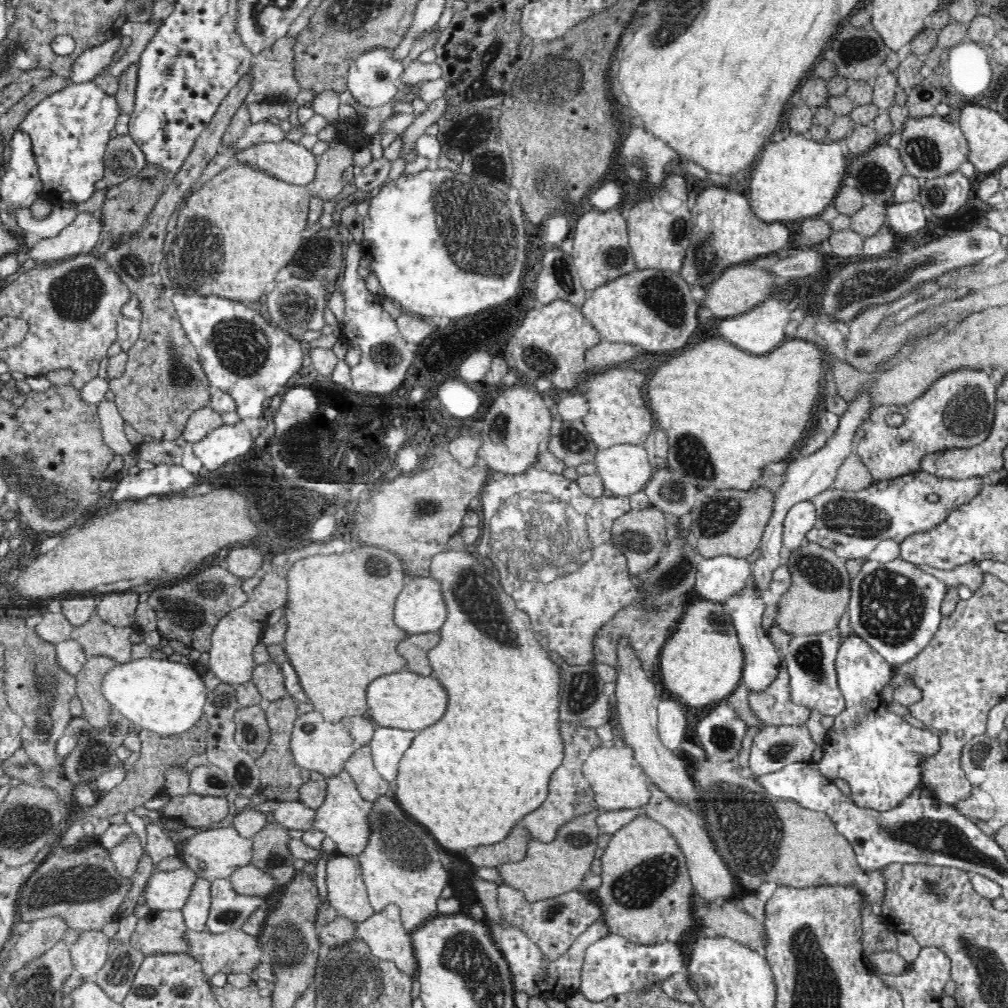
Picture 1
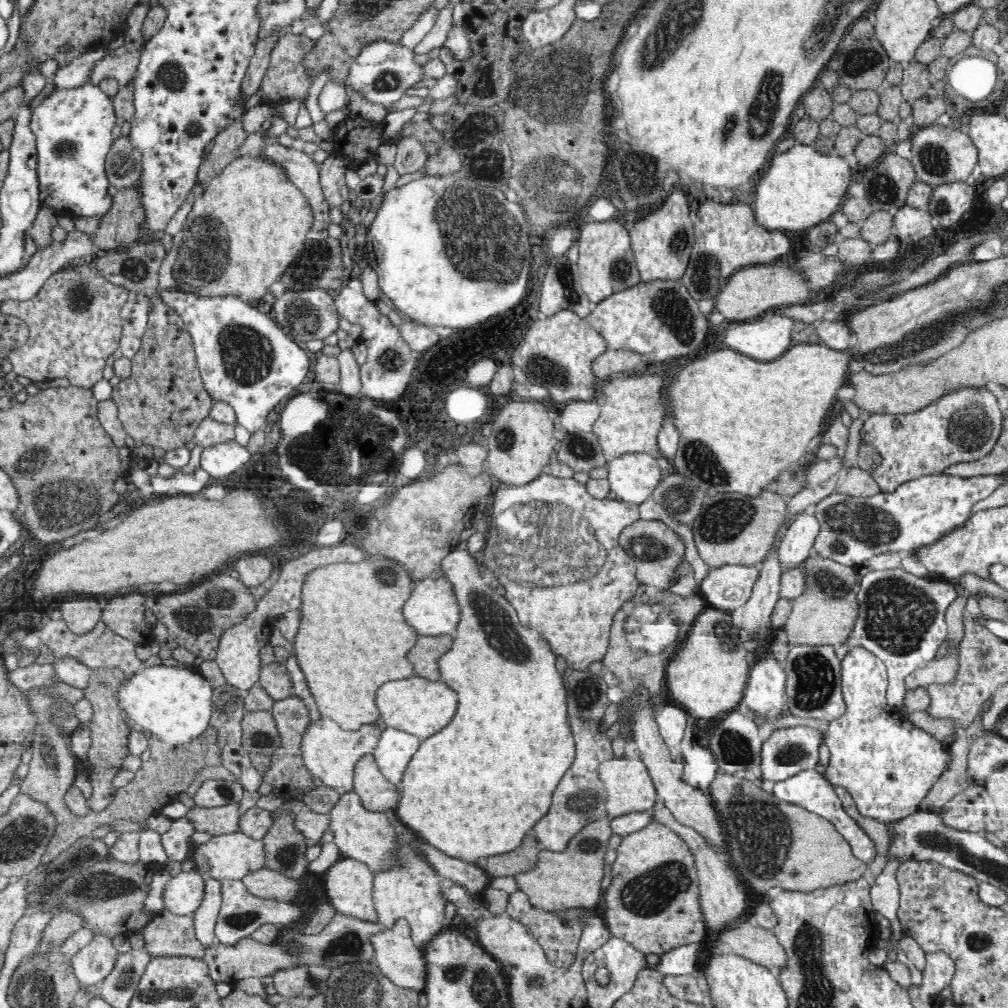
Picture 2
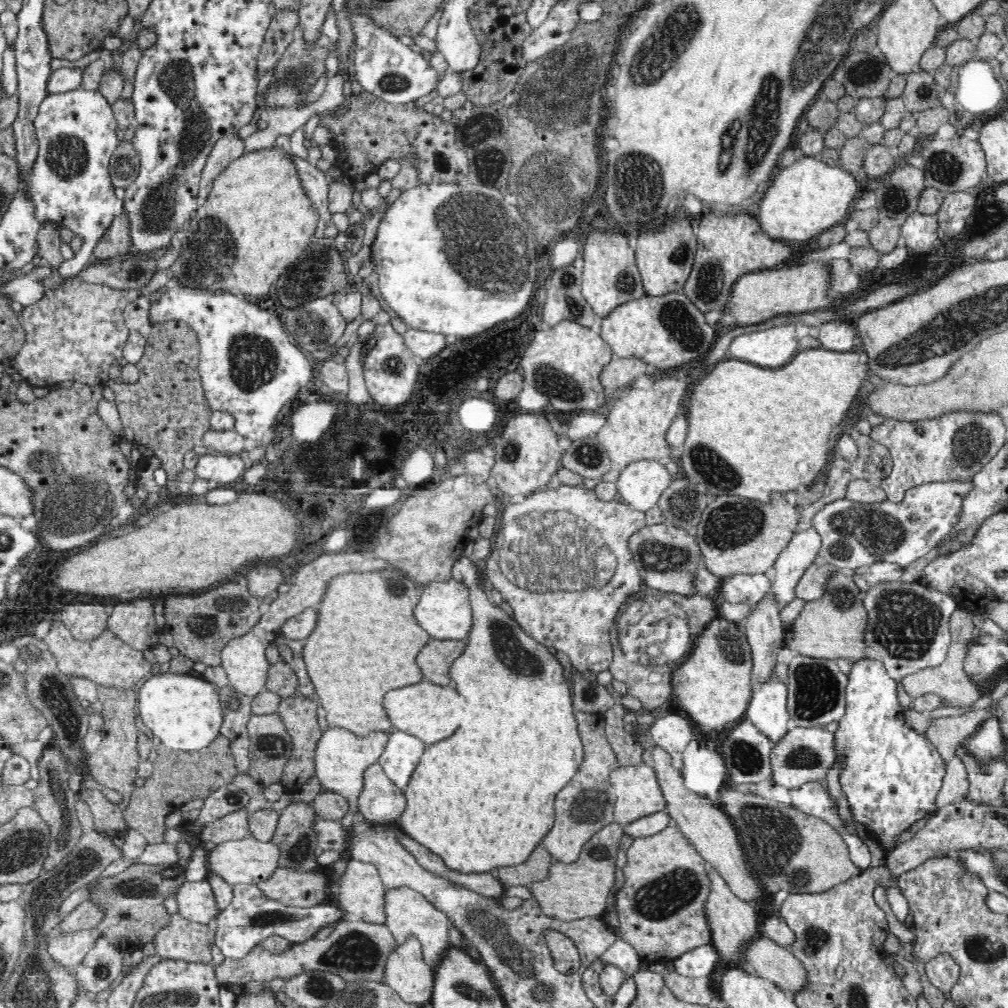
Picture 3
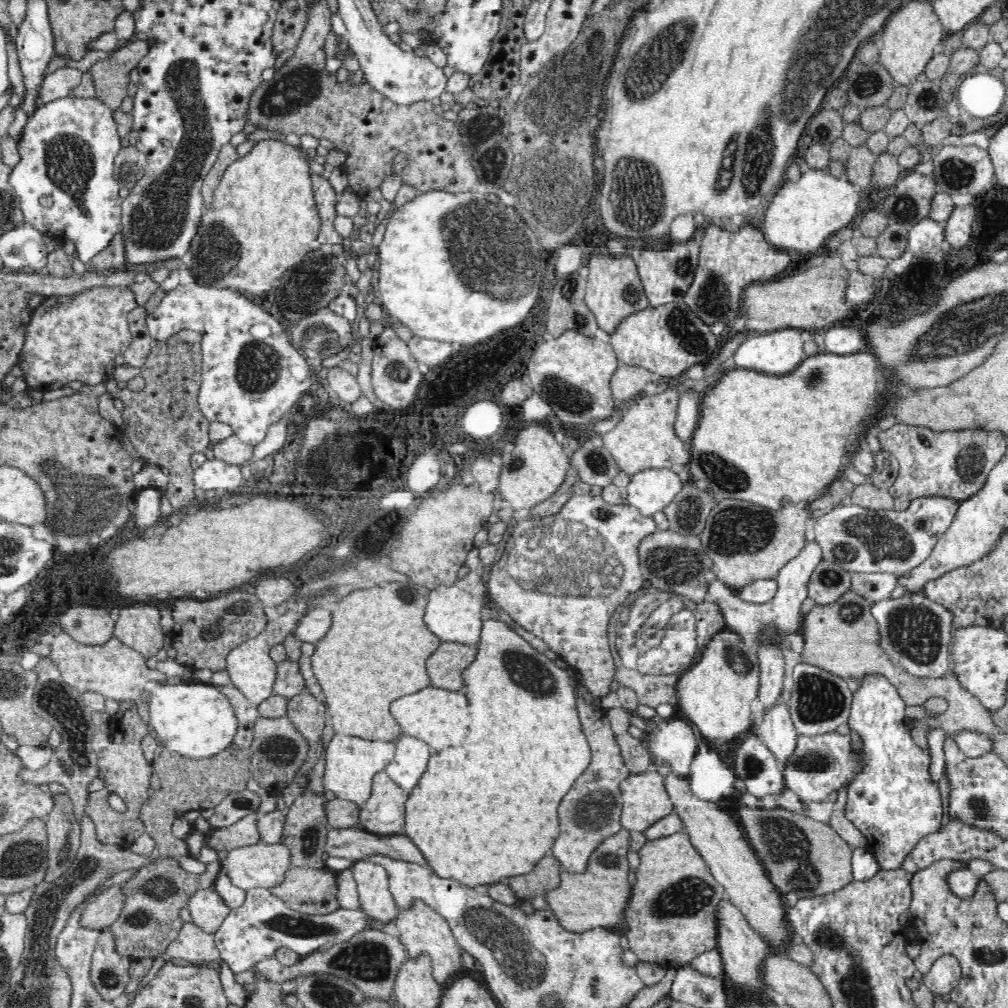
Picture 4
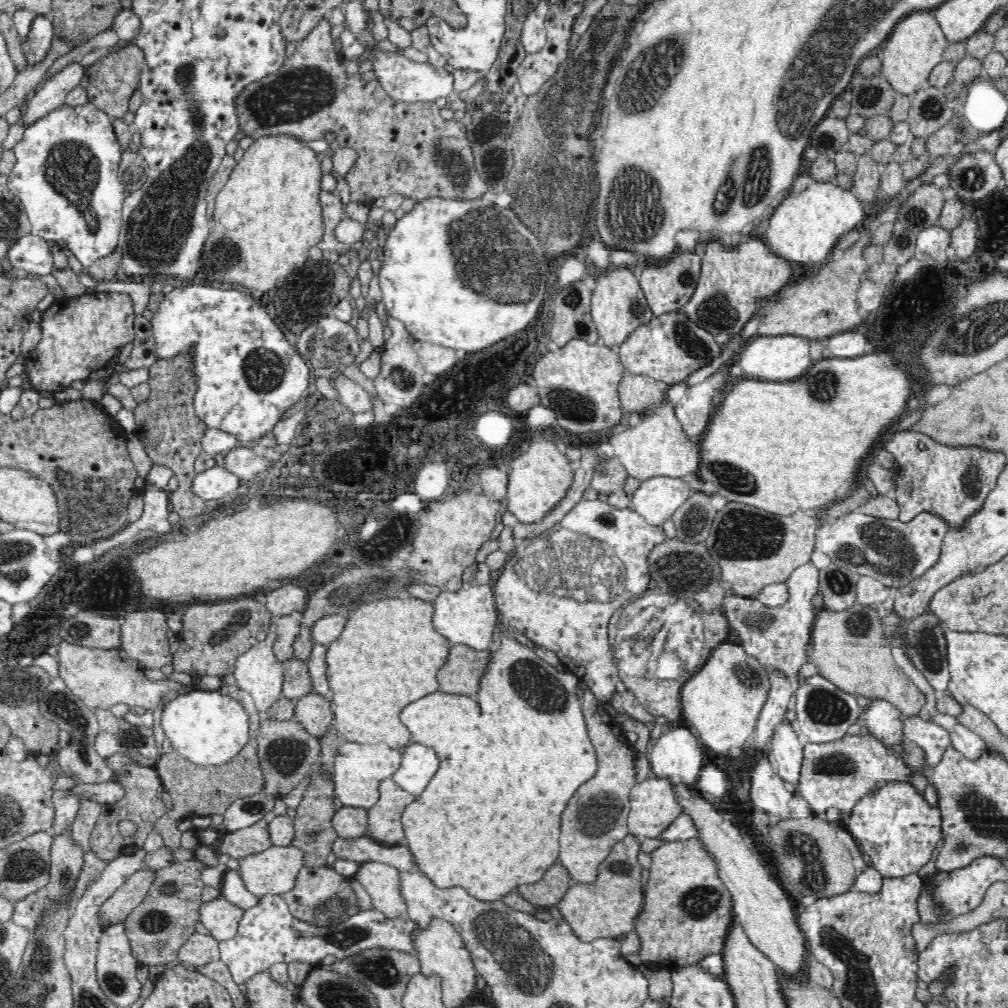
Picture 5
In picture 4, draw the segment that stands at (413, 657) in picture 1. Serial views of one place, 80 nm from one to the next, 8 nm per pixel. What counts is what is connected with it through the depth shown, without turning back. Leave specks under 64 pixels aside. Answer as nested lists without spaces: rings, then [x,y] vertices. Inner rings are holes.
[[[440,642],[436,652],[426,660],[426,671],[434,687],[463,691],[462,672],[474,660],[475,646]]]

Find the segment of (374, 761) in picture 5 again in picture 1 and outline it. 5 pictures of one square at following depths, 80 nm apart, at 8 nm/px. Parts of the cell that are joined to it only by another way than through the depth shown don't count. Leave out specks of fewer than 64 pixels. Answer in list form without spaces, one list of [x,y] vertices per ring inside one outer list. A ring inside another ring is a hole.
[[[316,710],[307,714],[298,712],[290,732],[292,755],[302,768],[332,776],[345,769],[347,758],[356,748],[364,744],[370,746],[375,728],[376,725],[370,718],[350,718],[346,724],[338,724]]]

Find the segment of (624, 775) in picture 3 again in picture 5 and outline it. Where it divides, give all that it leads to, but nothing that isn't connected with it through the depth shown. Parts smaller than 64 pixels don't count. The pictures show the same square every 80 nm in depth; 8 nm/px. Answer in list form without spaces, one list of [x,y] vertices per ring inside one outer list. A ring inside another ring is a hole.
[[[657,777],[636,782],[626,798],[626,824],[639,838],[658,839],[682,812],[666,779]]]

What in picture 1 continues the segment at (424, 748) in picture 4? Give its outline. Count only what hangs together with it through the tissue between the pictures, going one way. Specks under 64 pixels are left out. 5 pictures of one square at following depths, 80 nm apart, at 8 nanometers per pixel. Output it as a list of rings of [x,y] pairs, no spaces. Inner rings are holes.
[[[377,727],[371,738],[371,759],[381,778],[394,782],[398,777],[399,761],[410,749],[416,736],[409,729]]]

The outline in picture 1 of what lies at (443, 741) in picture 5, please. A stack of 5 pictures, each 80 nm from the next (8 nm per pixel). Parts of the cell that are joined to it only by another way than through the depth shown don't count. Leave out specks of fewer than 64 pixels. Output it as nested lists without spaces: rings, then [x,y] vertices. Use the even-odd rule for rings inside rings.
[[[406,668],[375,677],[365,689],[368,715],[377,727],[409,729],[415,734],[434,725],[447,708],[447,694],[434,676],[424,676]]]

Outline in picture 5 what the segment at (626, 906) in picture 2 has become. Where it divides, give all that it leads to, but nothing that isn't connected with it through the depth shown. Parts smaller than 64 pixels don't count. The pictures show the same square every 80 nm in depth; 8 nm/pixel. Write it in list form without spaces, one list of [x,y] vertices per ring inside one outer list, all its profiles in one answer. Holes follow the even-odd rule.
[[[698,840],[670,842],[652,852],[650,878],[644,896],[641,896],[641,907],[634,918],[636,932],[642,942],[642,952],[640,952],[640,958],[644,958],[642,962],[645,960],[658,962],[662,968],[675,971],[686,965],[698,965],[708,954],[722,953],[733,915],[730,891],[718,878],[710,854],[704,851],[703,844],[699,844]]]

